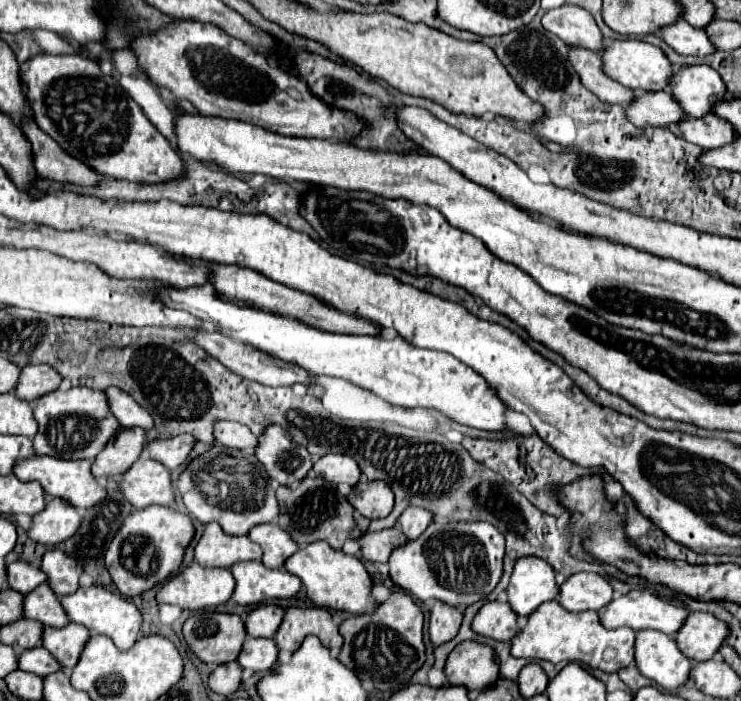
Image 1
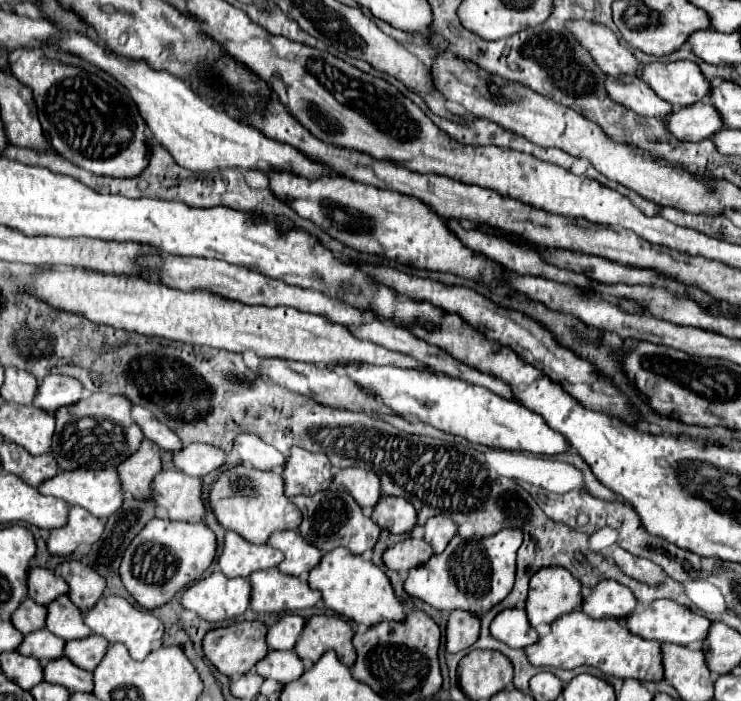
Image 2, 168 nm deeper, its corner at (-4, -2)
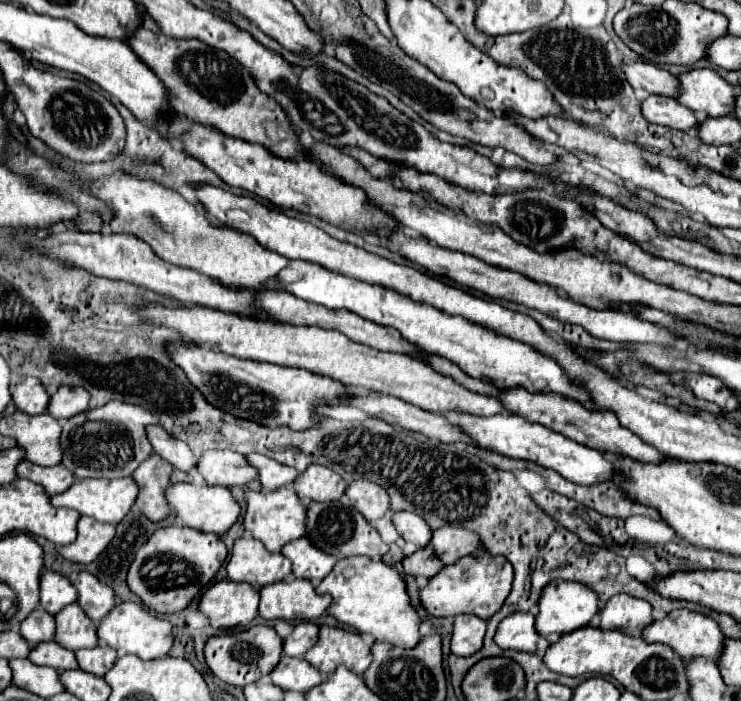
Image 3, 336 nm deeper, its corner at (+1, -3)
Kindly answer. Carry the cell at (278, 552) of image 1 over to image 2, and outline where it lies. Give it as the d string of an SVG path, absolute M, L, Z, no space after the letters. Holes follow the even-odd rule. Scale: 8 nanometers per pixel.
M297 530L273 534L273 538L269 538L269 546L285 554L285 562L281 562L279 568L291 576L309 574L323 558L323 552L315 546L309 546Z

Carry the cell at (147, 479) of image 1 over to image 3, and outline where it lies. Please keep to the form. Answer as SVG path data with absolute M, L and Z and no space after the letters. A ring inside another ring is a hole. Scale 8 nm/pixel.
M170 483L166 487L166 499L168 507L176 513L176 523L194 527L198 531L208 531L222 535L228 531L238 515L240 515L240 505L234 501L232 493L226 487L210 487L210 485L196 485L196 483Z

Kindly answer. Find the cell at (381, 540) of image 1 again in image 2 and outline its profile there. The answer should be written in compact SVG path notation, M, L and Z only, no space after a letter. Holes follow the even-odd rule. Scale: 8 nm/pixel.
M407 538L405 542L395 544L393 548L389 548L383 554L383 560L387 564L389 570L397 570L397 572L409 572L411 568L423 566L435 552L433 548L423 540L423 542L415 542L417 538Z

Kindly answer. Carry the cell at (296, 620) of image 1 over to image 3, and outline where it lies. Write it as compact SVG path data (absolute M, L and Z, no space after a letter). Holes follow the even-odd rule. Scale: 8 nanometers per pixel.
M320 627L320 641L308 655L304 655L322 675L330 675L338 665L348 667L352 673L362 675L370 661L370 645L366 645L358 633L344 631L340 627Z

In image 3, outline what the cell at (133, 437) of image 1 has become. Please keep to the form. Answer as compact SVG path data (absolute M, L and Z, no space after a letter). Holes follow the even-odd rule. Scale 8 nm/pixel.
M156 453L144 459L144 463L140 463L140 467L132 473L132 479L136 479L136 485L140 487L140 495L134 505L152 521L162 521L168 515L164 487L170 483L170 473L172 465Z

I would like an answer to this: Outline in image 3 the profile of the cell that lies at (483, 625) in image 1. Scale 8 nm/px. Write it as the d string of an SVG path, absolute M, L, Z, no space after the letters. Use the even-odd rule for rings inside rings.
M518 611L518 613L504 617L494 635L494 641L498 647L526 651L526 653L534 653L540 639L542 637L534 629L532 611Z

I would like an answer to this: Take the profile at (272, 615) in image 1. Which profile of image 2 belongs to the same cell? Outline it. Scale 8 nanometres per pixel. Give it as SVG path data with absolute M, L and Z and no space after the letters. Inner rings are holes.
M287 614L279 620L279 624L269 628L267 642L273 650L293 650L303 628L305 628L305 618L295 616L295 614Z

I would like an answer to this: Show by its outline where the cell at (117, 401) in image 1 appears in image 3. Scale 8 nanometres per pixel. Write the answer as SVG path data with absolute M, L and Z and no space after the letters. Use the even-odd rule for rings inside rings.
M160 425L148 427L148 439L152 443L152 449L156 455L178 467L180 471L192 471L196 467L196 457L188 449L188 445L172 435L168 435Z

